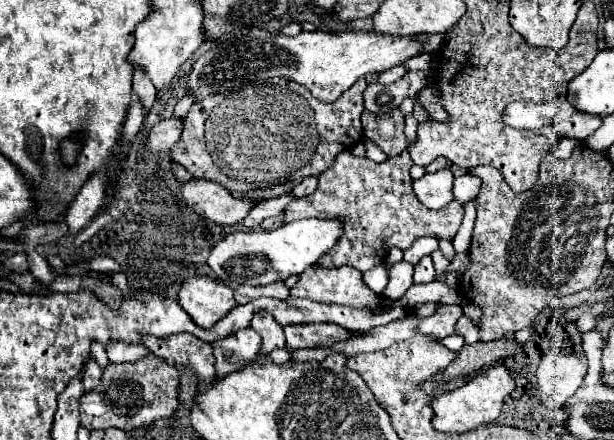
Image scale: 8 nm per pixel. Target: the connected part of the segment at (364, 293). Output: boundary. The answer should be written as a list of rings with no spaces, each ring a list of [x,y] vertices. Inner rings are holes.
[[[314,264],[314,268],[306,268],[306,272],[302,272],[298,276],[296,286],[290,288],[290,296],[308,298],[308,300],[322,302],[322,304],[338,304],[338,306],[368,308],[368,310],[376,310],[384,304],[384,298],[366,286],[366,282],[362,278],[362,272],[356,270],[354,266],[326,268],[326,266],[316,266]]]

